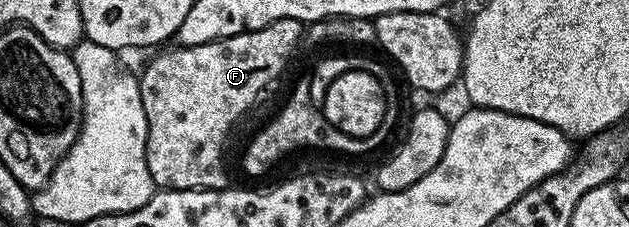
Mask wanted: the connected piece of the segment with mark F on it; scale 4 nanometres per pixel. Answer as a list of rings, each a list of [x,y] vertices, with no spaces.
[[[279,19],[262,29],[252,29],[246,33],[240,33],[234,37],[224,37],[211,43],[202,45],[187,45],[184,47],[173,47],[170,53],[161,53],[142,73],[139,73],[141,82],[141,94],[143,95],[143,111],[147,111],[147,167],[151,171],[151,179],[158,190],[162,189],[224,189],[225,165],[221,162],[221,156],[225,153],[225,140],[229,137],[229,128],[252,107],[257,101],[257,96],[280,75],[285,69],[285,64],[293,57],[297,44],[303,41],[302,22],[295,19]]]

